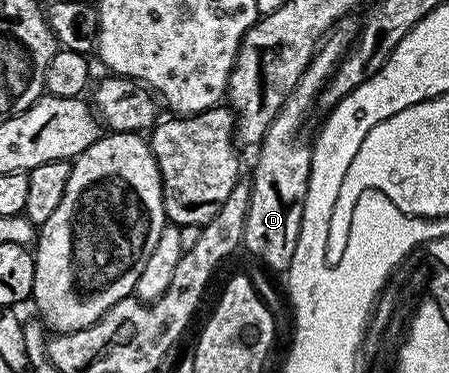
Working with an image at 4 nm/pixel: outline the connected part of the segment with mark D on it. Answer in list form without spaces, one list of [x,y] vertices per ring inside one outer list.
[[[351,17],[342,18],[324,35],[306,72],[302,72],[302,80],[298,80],[286,104],[282,104],[278,116],[270,124],[258,147],[260,155],[256,158],[256,167],[250,177],[252,195],[250,208],[246,212],[242,246],[254,257],[261,258],[272,270],[287,271],[288,265],[294,260],[312,167],[312,146],[304,143],[300,129],[304,126],[304,114],[310,113],[312,106],[314,110],[324,83],[332,77],[336,65],[344,59],[358,33],[357,23],[352,21]]]

